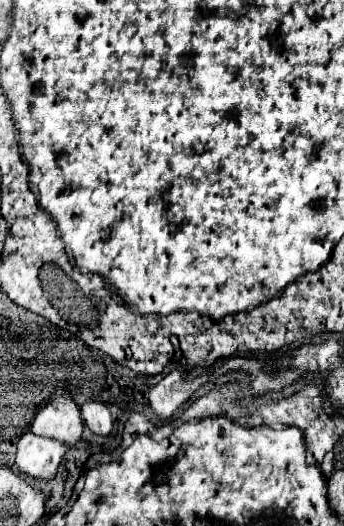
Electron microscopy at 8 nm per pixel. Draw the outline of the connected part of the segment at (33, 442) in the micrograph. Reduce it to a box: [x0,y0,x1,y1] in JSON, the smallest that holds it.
[16,432,68,480]

